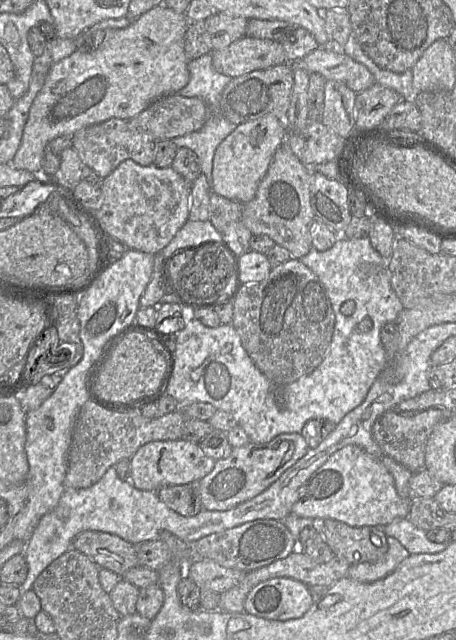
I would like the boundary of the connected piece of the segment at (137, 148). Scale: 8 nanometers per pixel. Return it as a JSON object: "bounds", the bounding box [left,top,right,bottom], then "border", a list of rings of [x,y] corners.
{"bounds":[72,118,158,179],"border":[[[119,118],[88,126],[72,135],[72,147],[82,163],[93,169],[102,179],[127,159],[132,159],[141,166],[154,164],[158,142],[148,133],[131,130],[127,121]]]}

